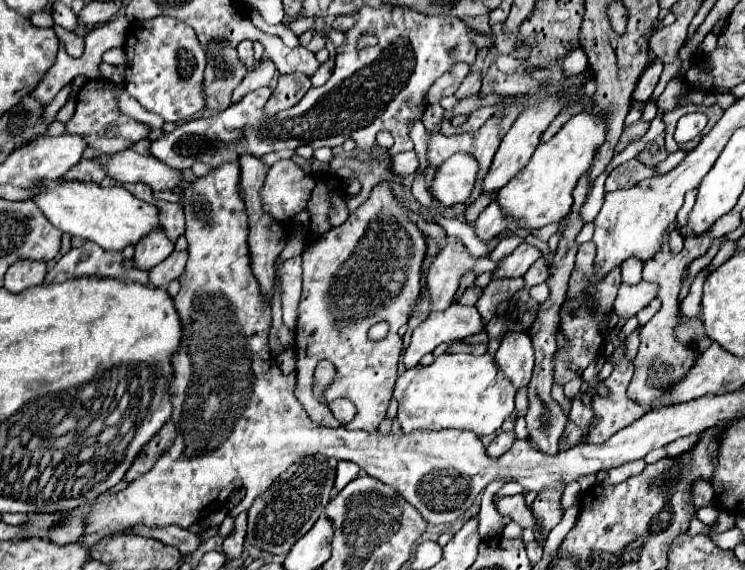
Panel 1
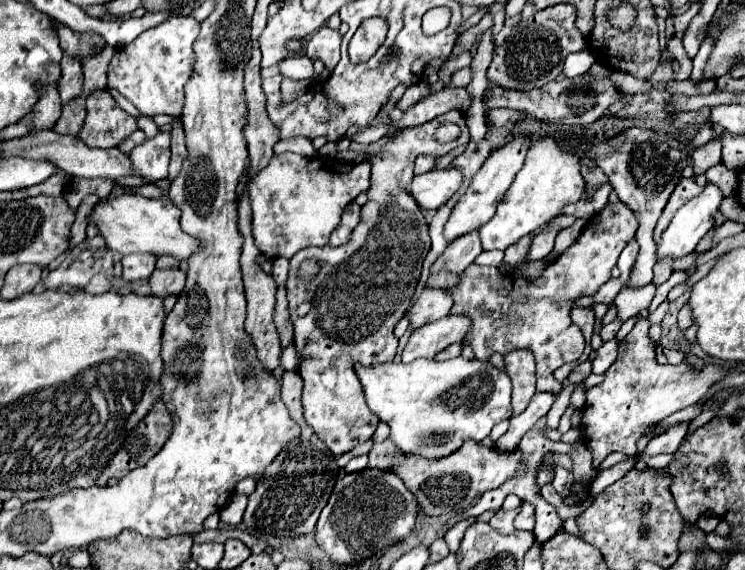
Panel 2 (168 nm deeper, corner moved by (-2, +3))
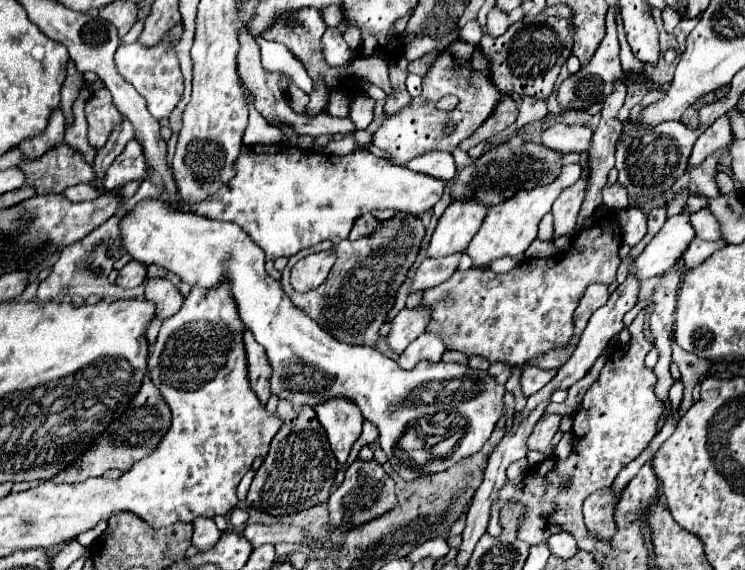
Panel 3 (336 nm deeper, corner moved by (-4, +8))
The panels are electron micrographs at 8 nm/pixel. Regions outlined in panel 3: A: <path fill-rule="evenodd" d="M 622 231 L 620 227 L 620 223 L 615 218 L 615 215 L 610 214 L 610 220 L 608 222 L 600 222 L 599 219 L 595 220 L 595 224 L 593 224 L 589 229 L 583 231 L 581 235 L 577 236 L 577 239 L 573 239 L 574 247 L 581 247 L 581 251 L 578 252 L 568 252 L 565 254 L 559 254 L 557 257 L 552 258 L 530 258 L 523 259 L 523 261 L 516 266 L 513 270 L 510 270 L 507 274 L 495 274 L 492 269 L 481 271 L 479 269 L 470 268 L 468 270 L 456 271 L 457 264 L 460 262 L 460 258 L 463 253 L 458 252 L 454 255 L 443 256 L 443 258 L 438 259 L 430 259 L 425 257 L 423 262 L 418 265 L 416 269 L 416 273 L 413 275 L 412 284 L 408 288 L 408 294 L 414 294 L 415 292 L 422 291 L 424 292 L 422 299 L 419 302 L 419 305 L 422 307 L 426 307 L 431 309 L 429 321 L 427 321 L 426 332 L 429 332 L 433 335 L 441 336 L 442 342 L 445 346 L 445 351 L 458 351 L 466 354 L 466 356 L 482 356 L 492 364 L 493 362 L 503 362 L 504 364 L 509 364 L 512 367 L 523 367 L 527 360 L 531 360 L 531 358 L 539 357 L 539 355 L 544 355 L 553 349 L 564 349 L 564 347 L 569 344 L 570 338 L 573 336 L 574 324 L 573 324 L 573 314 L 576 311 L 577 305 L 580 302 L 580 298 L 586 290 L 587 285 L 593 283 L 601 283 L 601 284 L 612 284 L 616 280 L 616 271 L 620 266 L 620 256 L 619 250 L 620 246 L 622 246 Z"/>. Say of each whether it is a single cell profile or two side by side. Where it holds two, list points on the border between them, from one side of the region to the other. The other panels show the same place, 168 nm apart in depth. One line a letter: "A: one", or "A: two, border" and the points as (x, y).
A: two, border (455, 271), (445, 280), (423, 291)

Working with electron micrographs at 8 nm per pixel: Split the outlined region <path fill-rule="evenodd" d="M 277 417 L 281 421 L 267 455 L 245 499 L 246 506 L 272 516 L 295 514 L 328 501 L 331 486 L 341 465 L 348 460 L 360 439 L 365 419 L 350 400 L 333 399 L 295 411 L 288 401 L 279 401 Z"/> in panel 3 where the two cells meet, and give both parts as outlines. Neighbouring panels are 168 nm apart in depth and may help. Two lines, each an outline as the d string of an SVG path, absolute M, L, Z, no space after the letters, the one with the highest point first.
M333 399L314 407L316 416L326 432L330 449L339 462L344 465L355 442L360 439L365 419L358 407L350 400Z
M279 401L277 410L281 425L271 440L262 466L255 472L245 499L246 506L276 517L327 502L340 469L314 407L305 406L303 410L295 411L290 402Z

